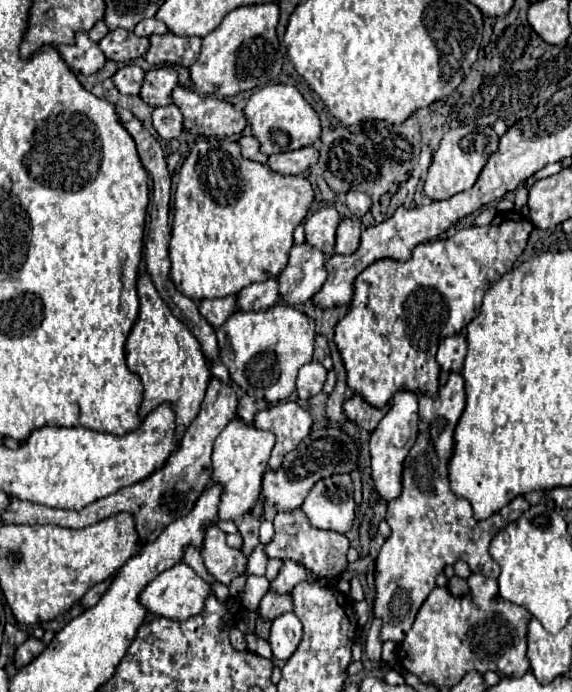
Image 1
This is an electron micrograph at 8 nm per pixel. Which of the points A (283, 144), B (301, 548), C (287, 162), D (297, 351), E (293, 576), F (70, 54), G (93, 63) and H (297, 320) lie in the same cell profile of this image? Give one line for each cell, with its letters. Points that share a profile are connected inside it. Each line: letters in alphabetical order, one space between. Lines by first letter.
A
B
C
D H
E
F G

